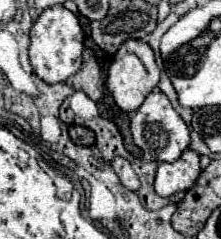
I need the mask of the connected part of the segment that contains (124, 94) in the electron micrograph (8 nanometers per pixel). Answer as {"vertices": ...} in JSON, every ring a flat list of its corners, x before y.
{"vertices":[[127,40,117,50,115,60,111,62,111,66,107,70,107,88,113,94,115,104,123,112,135,112,143,104,147,94,157,86,157,82,159,82,159,68,155,64,155,56,153,56,151,46,141,40]]}

